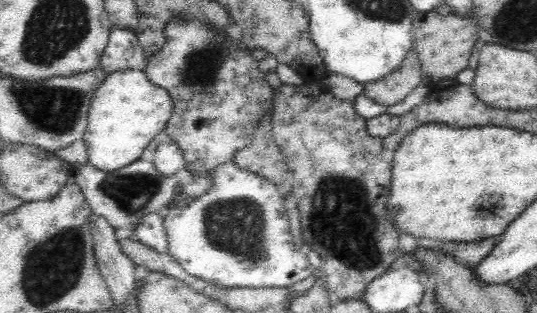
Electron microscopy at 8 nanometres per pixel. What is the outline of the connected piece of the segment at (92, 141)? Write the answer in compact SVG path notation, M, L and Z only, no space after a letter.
M128 67L108 73L94 92L87 111L86 131L82 138L88 154L88 167L94 167L100 173L108 173L136 161L152 139L165 131L168 118L173 112L173 105L174 100L170 92L161 85L154 84L145 70Z

